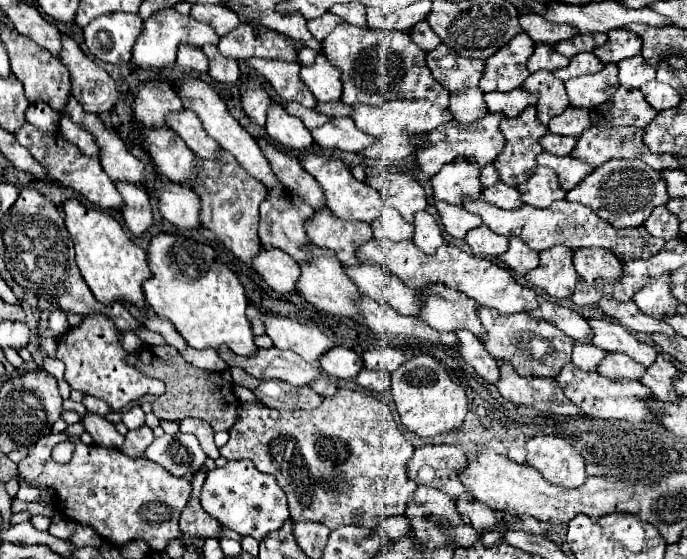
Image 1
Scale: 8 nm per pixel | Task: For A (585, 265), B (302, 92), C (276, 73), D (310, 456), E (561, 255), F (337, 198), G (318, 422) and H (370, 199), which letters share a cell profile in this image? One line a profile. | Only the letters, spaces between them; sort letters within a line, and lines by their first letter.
A
B C
D G
E
F H

